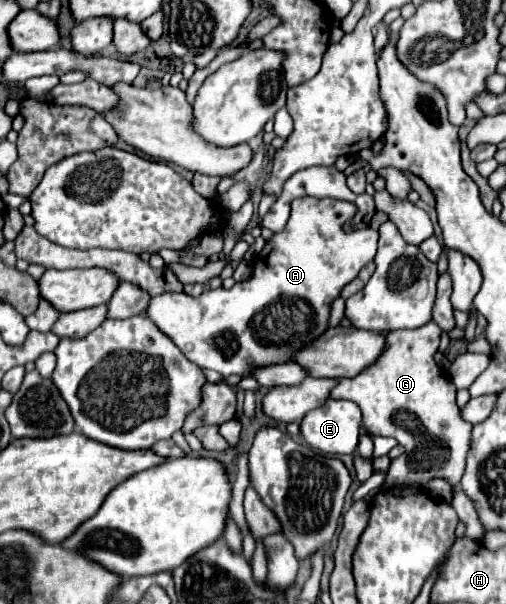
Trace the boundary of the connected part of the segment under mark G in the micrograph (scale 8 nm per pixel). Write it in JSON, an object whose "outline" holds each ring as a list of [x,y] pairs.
{"outline":[[[436,322],[412,332],[390,332],[388,352],[384,352],[384,356],[380,356],[380,360],[376,360],[372,368],[366,368],[364,372],[360,372],[360,376],[354,376],[352,380],[338,380],[338,384],[330,390],[332,400],[352,400],[360,406],[364,414],[362,428],[368,436],[392,436],[404,448],[404,454],[392,460],[384,480],[384,488],[406,484],[424,486],[432,478],[446,478],[452,486],[458,486],[460,476],[464,474],[472,424],[462,420],[460,408],[456,406],[456,388],[452,382],[448,382],[448,376],[434,362],[434,354],[438,352],[440,344],[440,334],[442,328]]]}

